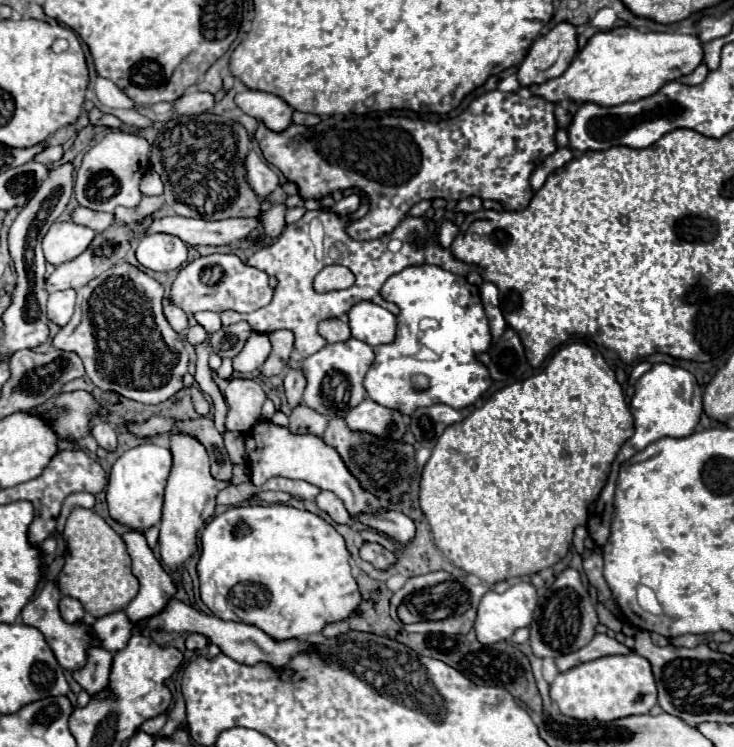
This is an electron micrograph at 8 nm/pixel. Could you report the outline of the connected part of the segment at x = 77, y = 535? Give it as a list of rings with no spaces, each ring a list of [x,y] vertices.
[[[75,507],[71,511],[65,523],[63,539],[67,543],[67,557],[59,573],[61,593],[81,601],[83,609],[91,617],[103,617],[125,609],[139,591],[139,583],[131,573],[131,557],[127,555],[125,541],[101,515],[83,507]]]

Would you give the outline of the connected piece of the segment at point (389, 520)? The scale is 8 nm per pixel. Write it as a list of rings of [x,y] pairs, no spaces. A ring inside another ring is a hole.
[[[379,509],[379,511],[375,511],[375,515],[357,515],[355,519],[361,525],[373,527],[379,533],[383,533],[403,545],[407,545],[415,535],[413,521],[407,515],[393,511],[393,509]]]

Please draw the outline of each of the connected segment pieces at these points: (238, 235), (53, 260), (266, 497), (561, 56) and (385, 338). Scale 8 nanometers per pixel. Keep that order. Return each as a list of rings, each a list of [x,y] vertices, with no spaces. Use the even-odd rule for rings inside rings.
[[[165,217],[153,219],[147,227],[149,233],[177,235],[187,245],[231,245],[243,241],[259,227],[257,219],[223,219],[203,221],[187,217]]]
[[[65,221],[65,223],[53,223],[49,233],[43,239],[43,253],[47,263],[51,265],[59,265],[59,263],[67,263],[75,257],[79,257],[93,241],[95,231]]]
[[[259,491],[259,501],[267,503],[289,503],[291,499],[297,499],[289,493],[277,493],[277,491]]]
[[[569,23],[555,25],[547,35],[533,41],[529,53],[517,69],[519,87],[547,83],[559,77],[577,53],[577,33]]]
[[[361,301],[349,311],[349,327],[351,337],[377,347],[395,339],[397,319],[387,309],[369,301]]]

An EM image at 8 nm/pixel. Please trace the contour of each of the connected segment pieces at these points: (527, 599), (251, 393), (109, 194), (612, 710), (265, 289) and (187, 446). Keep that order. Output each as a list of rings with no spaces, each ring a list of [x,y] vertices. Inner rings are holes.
[[[519,581],[515,583],[511,589],[507,589],[505,593],[495,593],[489,591],[483,595],[481,603],[479,603],[479,611],[477,611],[477,619],[475,619],[475,633],[477,639],[487,645],[487,643],[497,643],[497,641],[507,641],[511,639],[511,635],[521,629],[521,627],[529,627],[531,619],[533,619],[533,609],[537,605],[537,591],[533,585]]]
[[[231,377],[225,389],[227,401],[227,419],[225,427],[229,431],[247,431],[261,419],[261,405],[265,401],[265,391],[257,379]]]
[[[111,131],[109,135],[105,135],[97,145],[93,145],[87,151],[81,167],[77,169],[75,177],[77,203],[87,209],[105,213],[111,213],[117,205],[135,207],[141,201],[139,185],[145,173],[149,171],[149,157],[145,153],[151,153],[151,147],[139,135],[123,131]]]
[[[637,653],[609,655],[559,673],[551,683],[551,699],[567,717],[581,721],[613,721],[627,715],[649,713],[657,703],[657,687],[647,659]]]
[[[207,255],[193,259],[183,267],[173,283],[171,299],[185,313],[197,311],[239,311],[251,313],[259,307],[265,307],[271,301],[271,287],[267,285],[267,275],[255,267],[245,265],[237,255]]]
[[[171,433],[169,435],[169,449],[173,455],[173,469],[167,479],[165,487],[165,505],[163,505],[163,519],[161,519],[161,533],[159,533],[159,545],[161,545],[161,559],[171,569],[177,569],[183,565],[195,551],[195,535],[201,525],[213,515],[215,511],[215,495],[227,487],[227,485],[239,485],[250,480],[250,471],[247,465],[234,465],[233,477],[229,483],[217,481],[209,473],[209,459],[207,449],[199,439],[195,439],[191,433]]]

